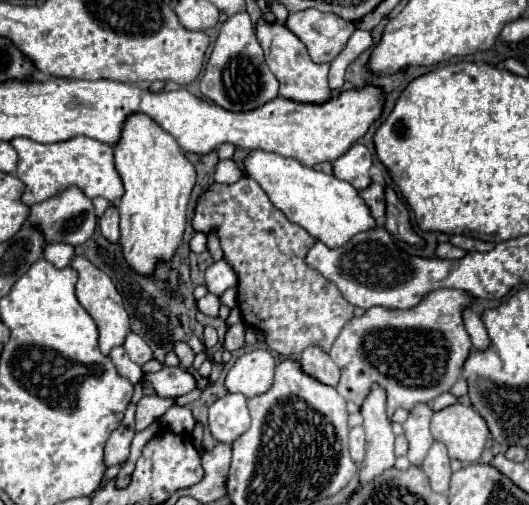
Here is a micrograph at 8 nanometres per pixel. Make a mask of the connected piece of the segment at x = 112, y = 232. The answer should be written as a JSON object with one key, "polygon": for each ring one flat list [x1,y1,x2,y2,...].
{"polygon":[[115,206,107,208,107,212,99,218,99,228,109,242,119,242,119,216]]}

